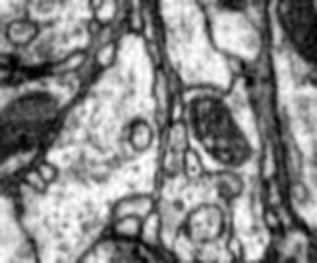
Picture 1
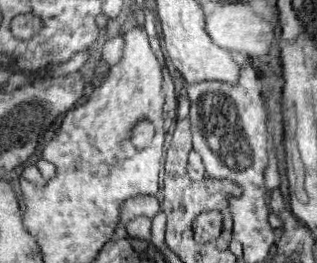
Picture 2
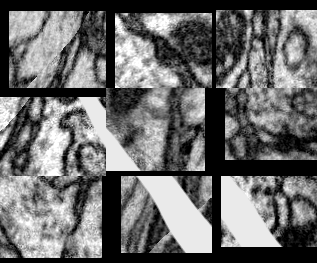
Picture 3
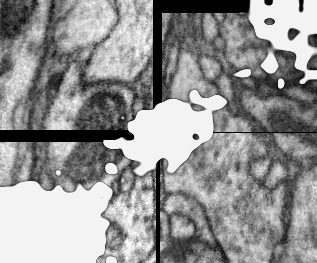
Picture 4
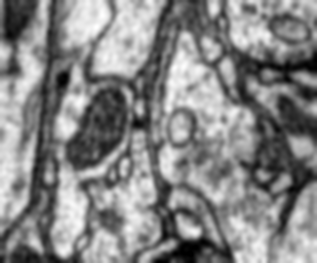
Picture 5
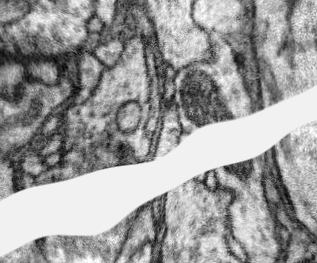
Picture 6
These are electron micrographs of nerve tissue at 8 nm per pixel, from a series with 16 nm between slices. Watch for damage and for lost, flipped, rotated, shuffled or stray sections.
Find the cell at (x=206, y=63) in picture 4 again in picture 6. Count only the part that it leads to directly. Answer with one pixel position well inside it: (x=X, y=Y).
(x=108, y=54)

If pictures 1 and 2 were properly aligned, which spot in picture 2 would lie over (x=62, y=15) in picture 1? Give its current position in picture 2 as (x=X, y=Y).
(x=67, y=7)

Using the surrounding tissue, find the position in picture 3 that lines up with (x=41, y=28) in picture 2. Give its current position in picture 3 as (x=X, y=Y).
(x=295, y=106)

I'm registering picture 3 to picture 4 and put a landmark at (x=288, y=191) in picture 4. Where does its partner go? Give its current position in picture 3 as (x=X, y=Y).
(x=80, y=191)

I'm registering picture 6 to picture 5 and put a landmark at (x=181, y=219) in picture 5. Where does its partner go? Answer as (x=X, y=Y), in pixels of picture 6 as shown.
(x=146, y=253)

